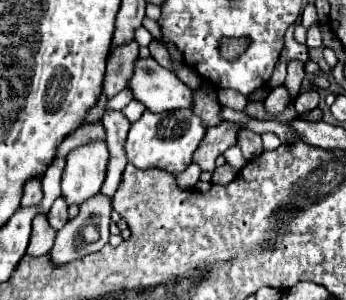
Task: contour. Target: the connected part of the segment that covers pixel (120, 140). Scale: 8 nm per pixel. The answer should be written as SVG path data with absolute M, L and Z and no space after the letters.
M108 110L102 118L102 126L106 128L106 142L108 142L108 150L110 150L110 164L108 164L108 174L102 185L102 194L106 196L114 196L124 166L126 166L126 158L124 158L124 140L126 134L130 130L130 122L128 118L124 118L124 112L114 112Z

